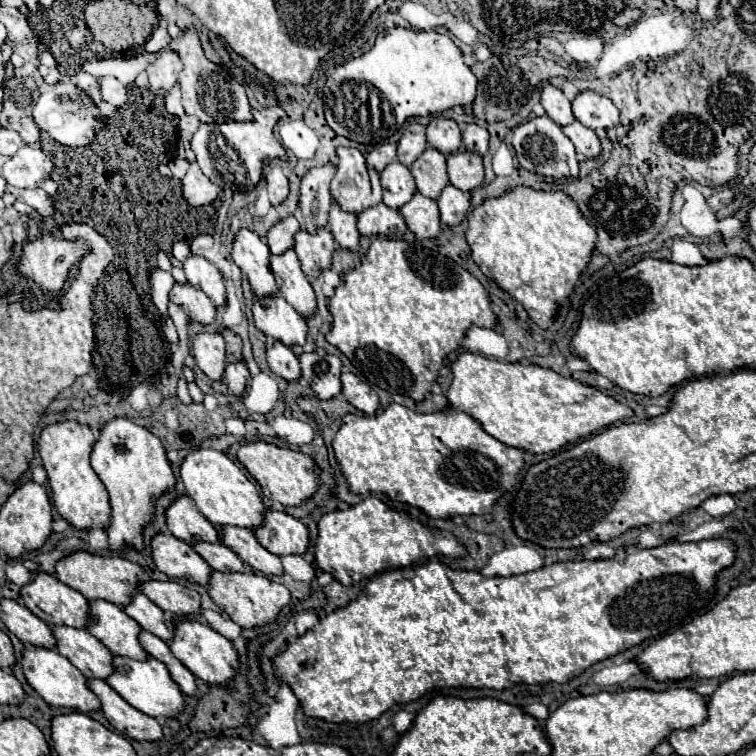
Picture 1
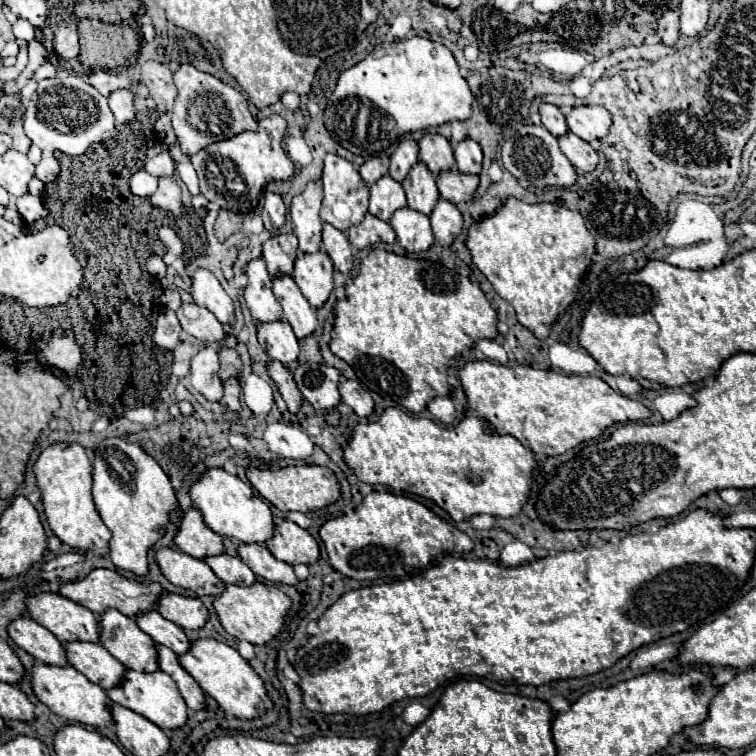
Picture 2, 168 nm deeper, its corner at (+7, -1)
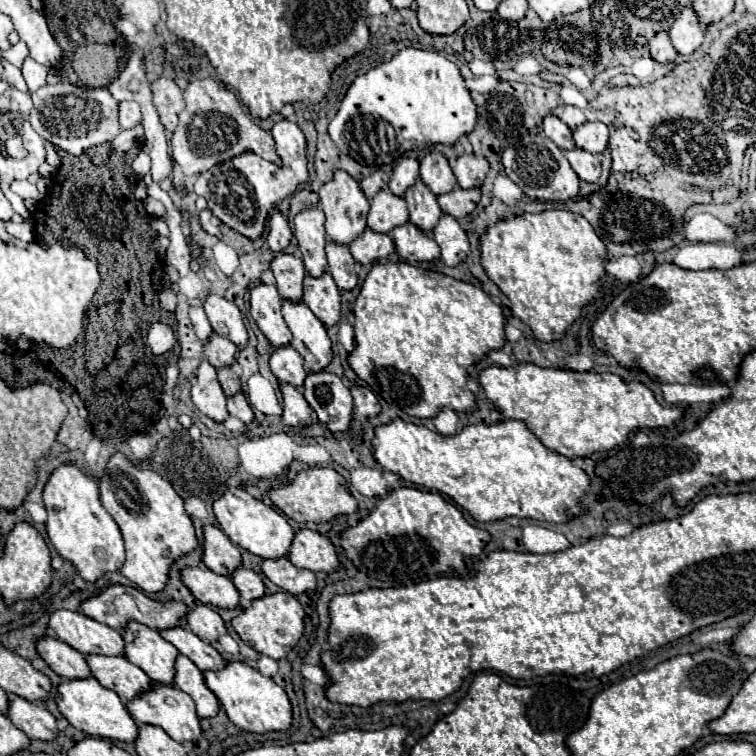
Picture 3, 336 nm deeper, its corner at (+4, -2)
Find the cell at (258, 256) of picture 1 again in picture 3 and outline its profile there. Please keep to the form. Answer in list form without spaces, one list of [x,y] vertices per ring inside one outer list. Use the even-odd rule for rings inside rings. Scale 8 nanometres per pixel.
[[[274,284],[254,286],[250,290],[250,306],[252,318],[272,346],[278,348],[292,340],[292,334],[288,334],[288,324],[280,314],[280,294]]]

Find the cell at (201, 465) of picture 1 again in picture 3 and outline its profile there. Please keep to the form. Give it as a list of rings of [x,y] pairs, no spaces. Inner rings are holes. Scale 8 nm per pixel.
[[[230,486],[224,494],[212,504],[214,516],[222,528],[222,532],[240,548],[260,556],[260,558],[280,558],[286,556],[288,546],[292,542],[294,530],[286,522],[286,518],[276,512],[272,506],[266,506],[262,500],[256,500],[246,488]]]

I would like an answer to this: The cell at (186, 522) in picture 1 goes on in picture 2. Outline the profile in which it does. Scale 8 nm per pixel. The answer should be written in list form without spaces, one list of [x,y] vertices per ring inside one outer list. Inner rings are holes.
[[[191,507],[185,513],[185,517],[181,521],[181,529],[175,535],[175,545],[183,553],[187,553],[195,559],[205,559],[205,557],[211,557],[211,555],[225,553],[223,537],[217,535],[215,531],[211,531],[205,525],[203,515],[195,507]]]

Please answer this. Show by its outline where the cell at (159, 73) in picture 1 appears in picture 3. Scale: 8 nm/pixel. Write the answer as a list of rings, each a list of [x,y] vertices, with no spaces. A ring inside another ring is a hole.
[[[160,76],[158,80],[152,82],[152,94],[154,94],[154,106],[160,114],[160,122],[174,132],[178,124],[178,112],[184,110],[184,98],[182,90],[176,86],[174,80]]]

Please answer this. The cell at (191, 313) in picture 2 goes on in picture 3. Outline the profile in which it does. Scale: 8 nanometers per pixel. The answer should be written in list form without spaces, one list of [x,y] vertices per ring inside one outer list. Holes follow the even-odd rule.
[[[212,332],[210,338],[204,342],[204,352],[206,352],[206,360],[212,362],[214,368],[220,366],[230,366],[234,364],[236,358],[236,350],[238,346],[234,342],[230,342],[228,338]]]

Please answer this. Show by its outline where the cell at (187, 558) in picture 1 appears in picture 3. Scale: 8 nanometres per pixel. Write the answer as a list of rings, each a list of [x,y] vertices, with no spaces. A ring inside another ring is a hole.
[[[206,566],[182,568],[180,580],[192,592],[192,596],[202,604],[210,604],[218,608],[236,608],[240,604],[240,594],[232,584],[232,580],[228,576],[220,576],[212,572]]]

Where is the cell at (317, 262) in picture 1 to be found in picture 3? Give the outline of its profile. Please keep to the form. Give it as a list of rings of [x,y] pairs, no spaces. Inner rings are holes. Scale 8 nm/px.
[[[328,272],[322,276],[306,274],[302,300],[324,326],[332,326],[340,320],[340,290]]]

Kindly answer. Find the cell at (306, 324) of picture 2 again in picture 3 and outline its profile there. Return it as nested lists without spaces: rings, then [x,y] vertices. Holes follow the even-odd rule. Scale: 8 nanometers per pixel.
[[[282,298],[282,314],[292,332],[292,346],[304,358],[306,368],[324,370],[332,360],[332,342],[326,334],[324,324],[314,312],[302,302]]]

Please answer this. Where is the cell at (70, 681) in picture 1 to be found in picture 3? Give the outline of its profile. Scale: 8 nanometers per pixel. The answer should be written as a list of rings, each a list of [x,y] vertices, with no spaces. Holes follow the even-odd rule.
[[[80,678],[80,680],[62,680],[58,686],[58,698],[56,706],[60,714],[78,730],[98,736],[98,738],[108,738],[108,740],[124,740],[124,742],[134,742],[138,734],[138,726],[128,714],[126,706],[118,698],[116,692],[100,686],[96,678]]]

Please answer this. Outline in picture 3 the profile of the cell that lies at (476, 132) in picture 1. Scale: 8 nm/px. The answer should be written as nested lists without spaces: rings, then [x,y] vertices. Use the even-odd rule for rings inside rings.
[[[460,154],[454,166],[454,174],[460,188],[480,186],[488,172],[488,160],[478,154]]]

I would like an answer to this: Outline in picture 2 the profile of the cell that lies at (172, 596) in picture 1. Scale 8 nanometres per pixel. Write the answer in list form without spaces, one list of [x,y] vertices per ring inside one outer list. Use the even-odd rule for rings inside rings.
[[[165,593],[159,599],[157,611],[175,625],[193,631],[201,629],[209,619],[209,611],[199,597],[183,597],[177,593]]]

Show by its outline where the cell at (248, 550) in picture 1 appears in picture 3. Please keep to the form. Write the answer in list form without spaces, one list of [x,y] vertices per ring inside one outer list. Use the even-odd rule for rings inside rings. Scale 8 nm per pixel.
[[[286,556],[274,558],[274,560],[270,560],[270,558],[262,560],[260,570],[270,582],[274,582],[278,588],[282,588],[284,592],[290,592],[294,596],[316,588],[314,572],[296,568]]]

